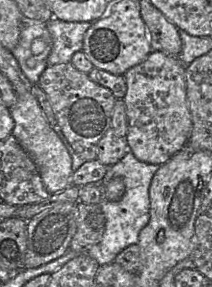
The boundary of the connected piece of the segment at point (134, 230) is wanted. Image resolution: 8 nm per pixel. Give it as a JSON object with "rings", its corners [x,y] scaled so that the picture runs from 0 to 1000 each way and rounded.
{"rings":[[[613,526],[547,571],[505,578],[505,596],[486,613],[481,638],[500,641],[528,620],[561,617],[590,641],[590,672],[557,700],[486,693],[472,707],[500,760],[495,805],[476,836],[439,854],[406,882],[453,906],[467,923],[538,913],[547,892],[580,868],[623,850],[646,850],[656,815],[703,767],[703,655],[745,585],[745,575],[646,557]]]}

